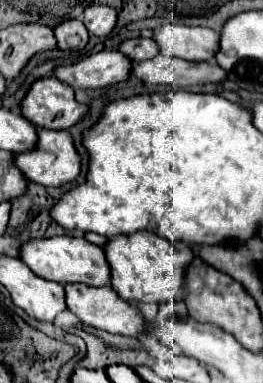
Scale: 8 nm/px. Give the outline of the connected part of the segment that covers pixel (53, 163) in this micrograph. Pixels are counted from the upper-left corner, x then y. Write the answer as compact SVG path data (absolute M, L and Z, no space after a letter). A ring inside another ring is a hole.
M38 129L38 151L16 155L16 165L30 181L46 187L62 187L80 175L80 155L68 131Z

